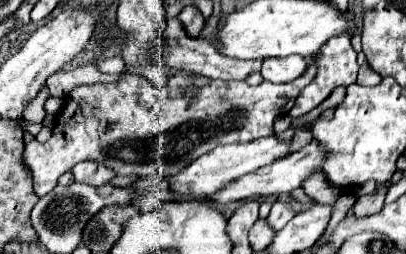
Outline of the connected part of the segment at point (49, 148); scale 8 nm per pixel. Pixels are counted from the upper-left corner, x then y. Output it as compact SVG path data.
M315 64L309 66L309 72L301 76L301 80L293 84L269 84L267 80L259 86L249 86L247 82L221 82L213 80L209 86L197 90L195 96L183 96L183 88L191 86L189 72L177 72L165 88L155 88L147 78L137 74L125 74L117 84L83 84L75 86L65 96L65 106L55 116L53 134L47 142L25 142L23 164L29 168L33 178L33 192L37 196L45 196L57 186L57 178L71 170L77 162L95 160L115 168L117 176L137 174L139 178L149 176L171 176L191 164L197 156L213 150L219 144L233 142L251 142L261 136L273 136L273 122L277 116L283 116L293 108L299 92L313 80Z

